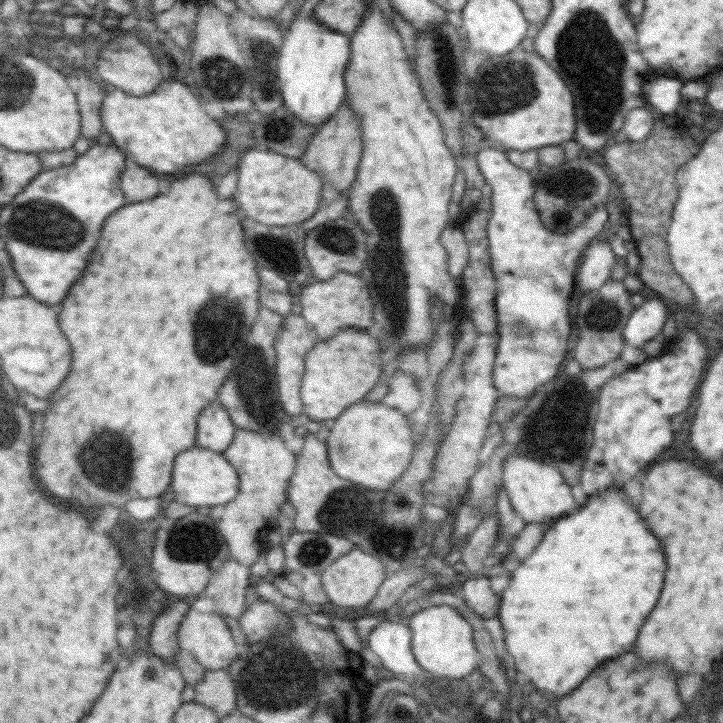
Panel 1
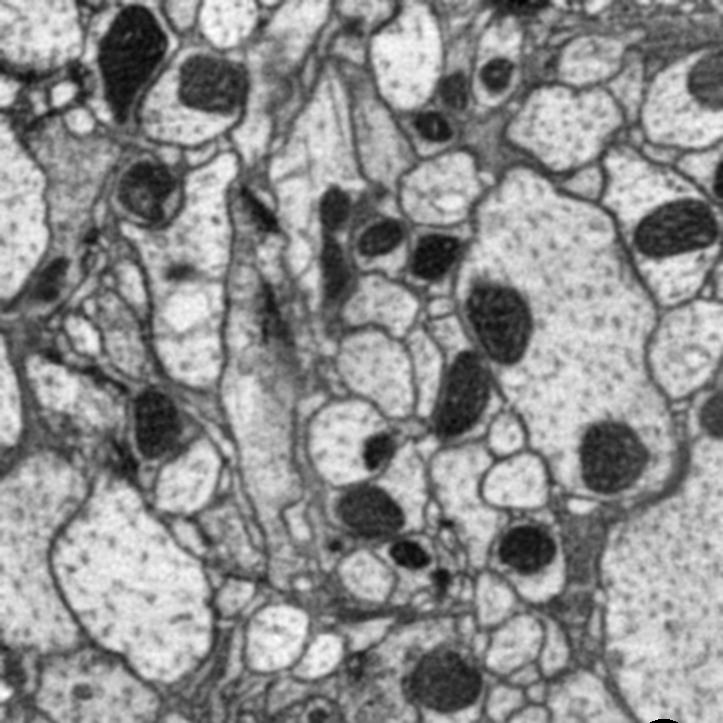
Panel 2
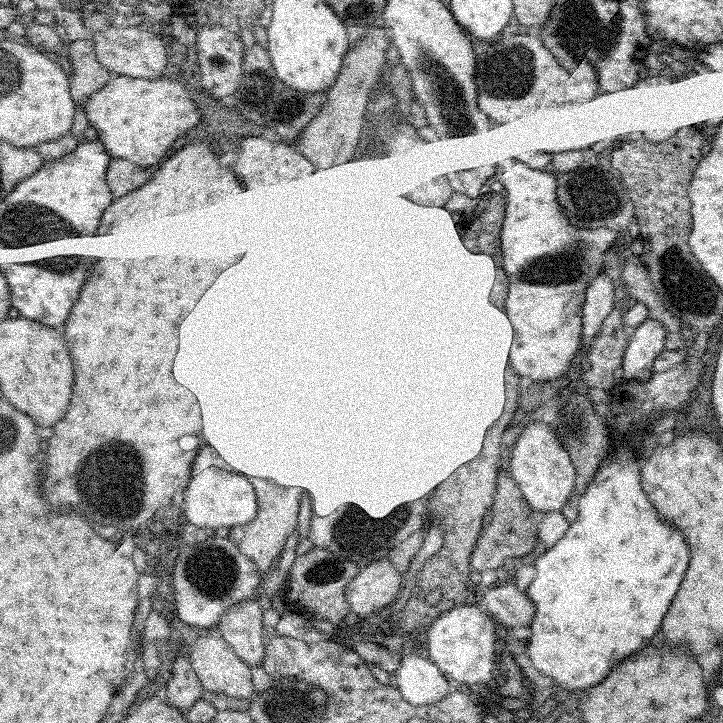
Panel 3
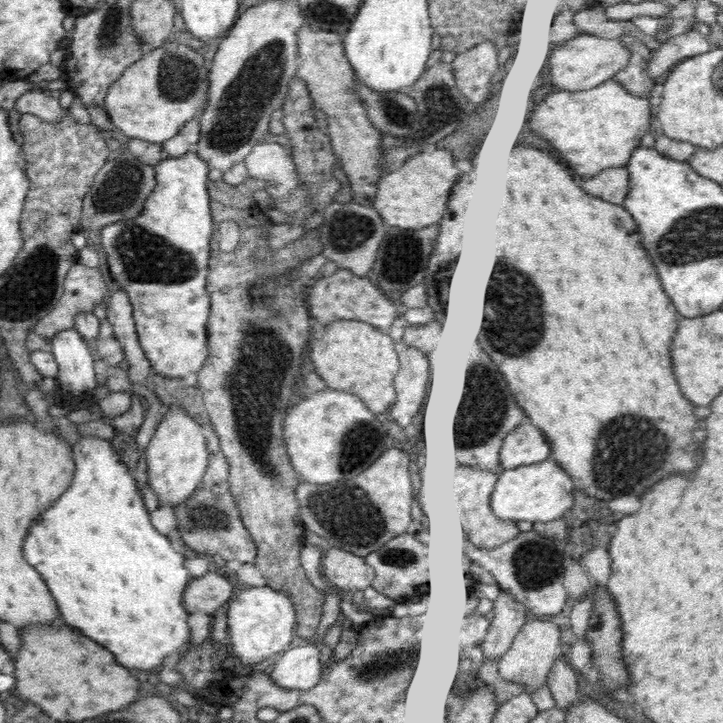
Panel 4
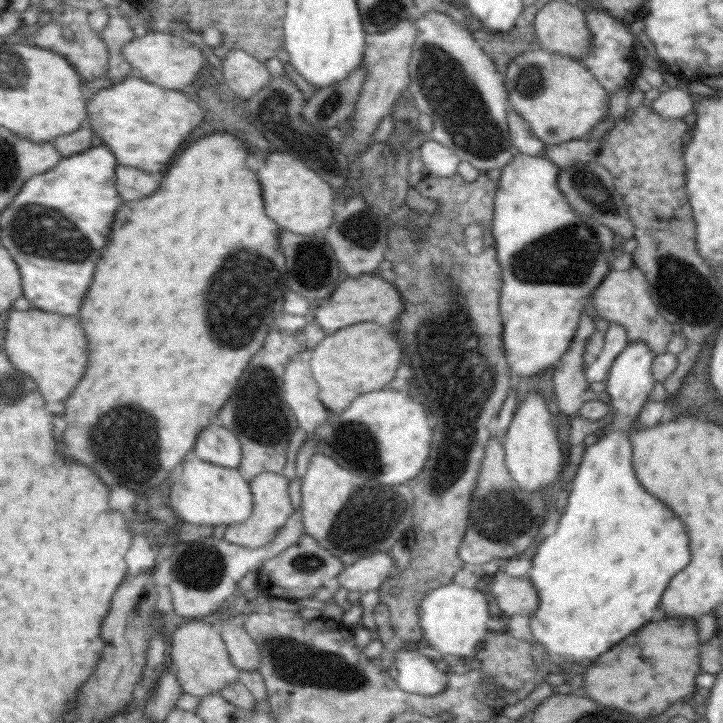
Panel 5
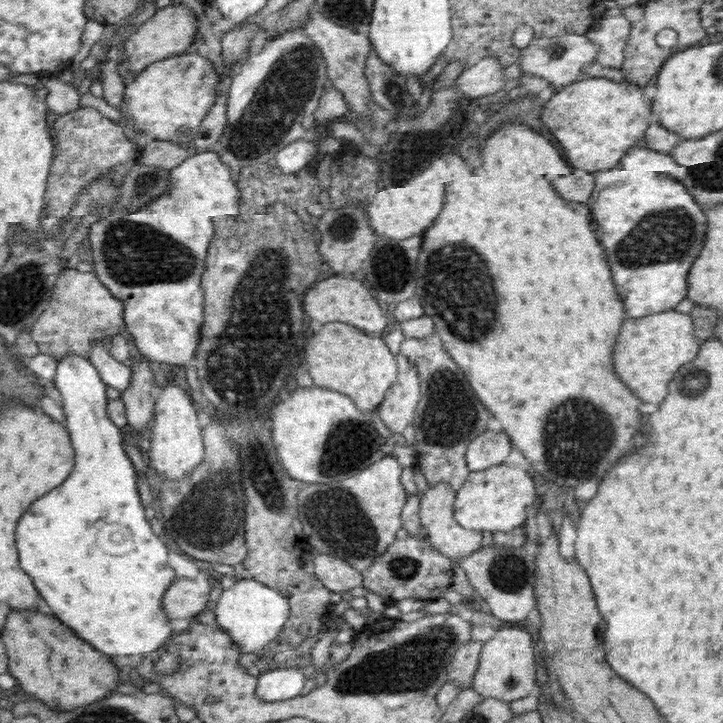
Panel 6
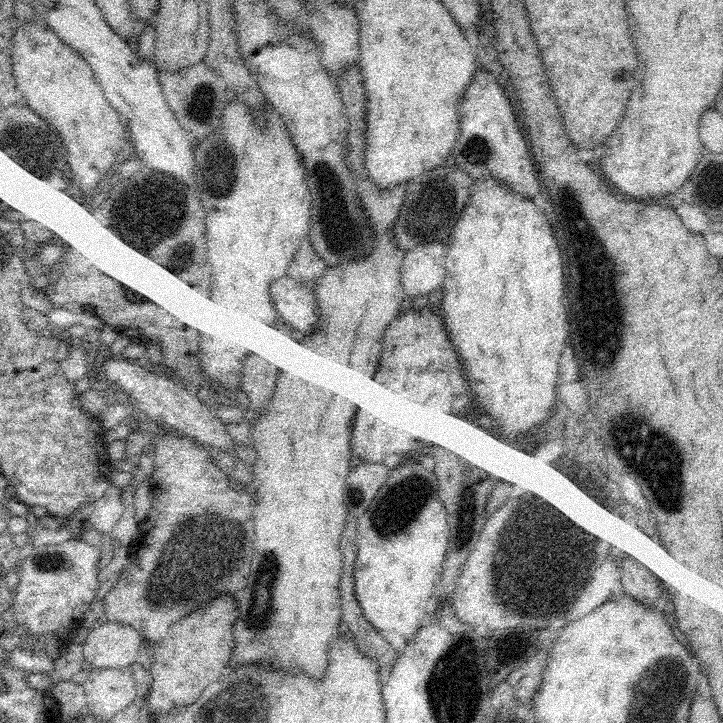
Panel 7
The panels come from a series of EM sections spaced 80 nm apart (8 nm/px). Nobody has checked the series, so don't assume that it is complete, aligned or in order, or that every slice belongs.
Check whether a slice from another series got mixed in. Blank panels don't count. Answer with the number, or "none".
7

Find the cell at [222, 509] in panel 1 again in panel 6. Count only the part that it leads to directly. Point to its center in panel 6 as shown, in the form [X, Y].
[448, 540]

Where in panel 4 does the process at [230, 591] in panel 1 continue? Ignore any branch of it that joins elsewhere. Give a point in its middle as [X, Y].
[507, 619]

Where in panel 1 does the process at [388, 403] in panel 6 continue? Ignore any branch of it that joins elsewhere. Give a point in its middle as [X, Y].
[293, 345]

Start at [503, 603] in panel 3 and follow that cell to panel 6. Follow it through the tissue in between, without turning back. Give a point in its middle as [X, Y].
[184, 599]

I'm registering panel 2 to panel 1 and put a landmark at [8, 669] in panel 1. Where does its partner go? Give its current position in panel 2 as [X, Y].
[714, 669]

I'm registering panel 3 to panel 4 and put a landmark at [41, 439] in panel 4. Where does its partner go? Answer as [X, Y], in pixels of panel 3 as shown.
[672, 440]

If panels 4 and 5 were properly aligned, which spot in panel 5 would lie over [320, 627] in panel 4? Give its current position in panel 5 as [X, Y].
[390, 629]

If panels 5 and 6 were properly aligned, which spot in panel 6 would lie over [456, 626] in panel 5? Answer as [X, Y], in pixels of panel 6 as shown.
[252, 627]

